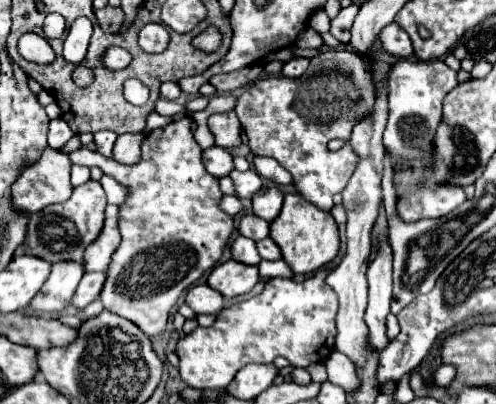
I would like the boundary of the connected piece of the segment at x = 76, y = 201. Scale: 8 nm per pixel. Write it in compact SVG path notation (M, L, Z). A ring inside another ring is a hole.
M88 180L82 186L76 186L74 194L62 202L46 206L42 212L32 214L26 230L26 240L22 246L18 246L16 254L32 254L38 258L44 258L48 262L58 260L76 260L82 264L84 248L96 240L96 236L102 230L104 224L104 208L106 208L106 194L100 186L100 182Z

